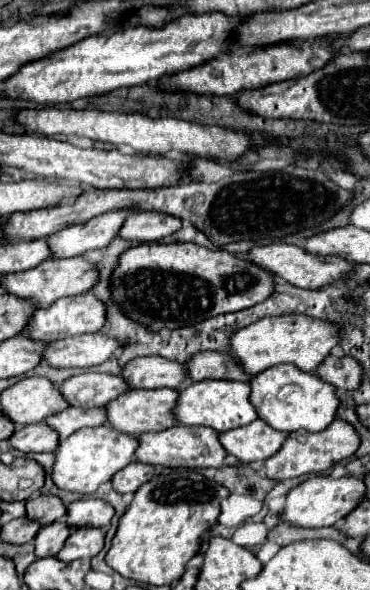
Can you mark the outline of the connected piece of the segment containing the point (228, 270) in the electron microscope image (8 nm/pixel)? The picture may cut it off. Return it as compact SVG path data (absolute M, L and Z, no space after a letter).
M141 243L137 247L131 247L119 255L119 263L111 273L111 301L119 305L119 309L133 321L145 325L151 331L161 329L179 329L195 325L203 319L221 315L221 313L233 313L239 309L253 307L255 303L261 303L273 293L275 281L267 271L259 271L255 263L247 263L247 259L235 257L223 249L211 251L205 247L199 247L195 243Z

